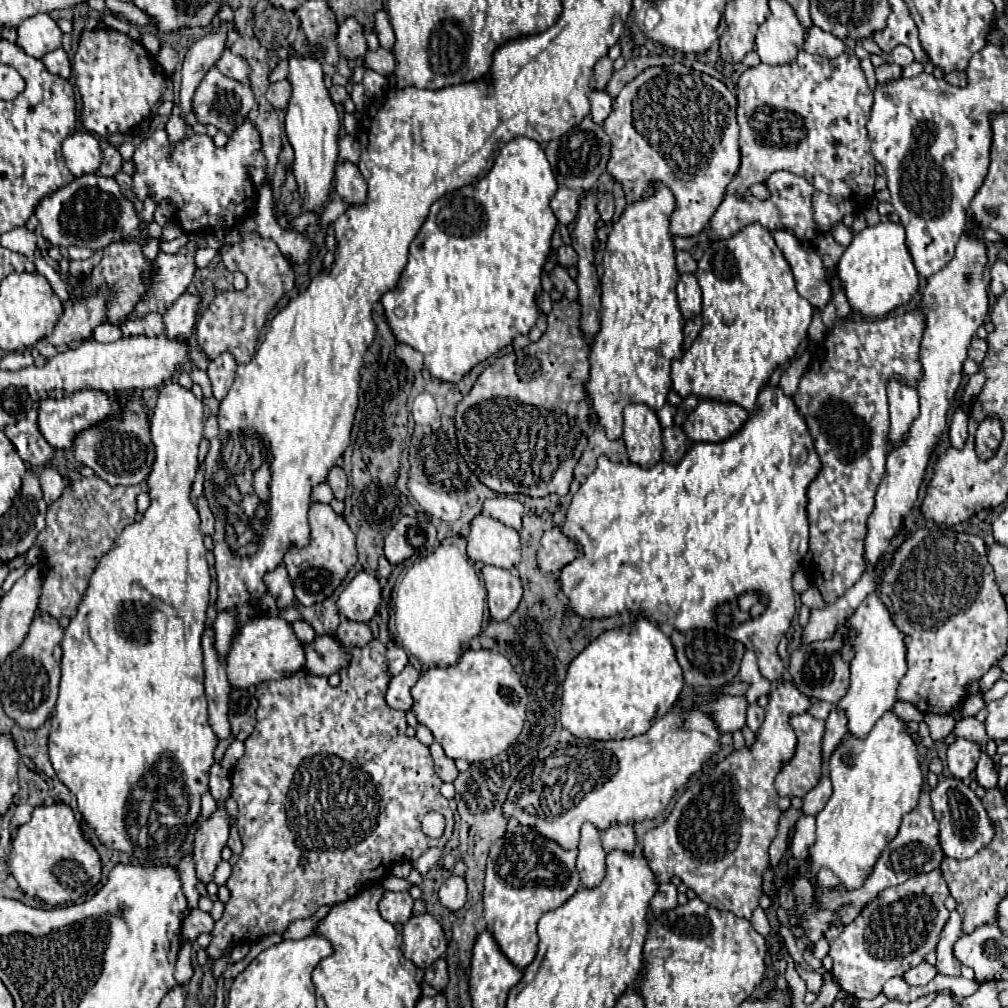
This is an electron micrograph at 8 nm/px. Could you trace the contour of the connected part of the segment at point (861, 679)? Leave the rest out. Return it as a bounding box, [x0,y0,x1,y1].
[837,592,907,738]

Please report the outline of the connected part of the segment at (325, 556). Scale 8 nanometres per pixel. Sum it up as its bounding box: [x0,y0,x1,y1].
[285,504,357,606]

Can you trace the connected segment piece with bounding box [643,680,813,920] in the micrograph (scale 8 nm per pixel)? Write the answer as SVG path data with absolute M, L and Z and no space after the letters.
M793 680L777 682L765 706L765 720L755 732L755 742L733 750L707 772L695 774L667 820L645 834L643 854L655 874L675 874L705 904L751 920L763 896L761 874L769 864L767 850L781 816L773 782L797 748L797 734L789 718L807 712L811 704L813 698L801 694Z

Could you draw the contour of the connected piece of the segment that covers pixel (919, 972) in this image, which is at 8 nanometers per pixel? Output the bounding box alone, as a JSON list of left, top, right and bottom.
[905,962,937,986]

